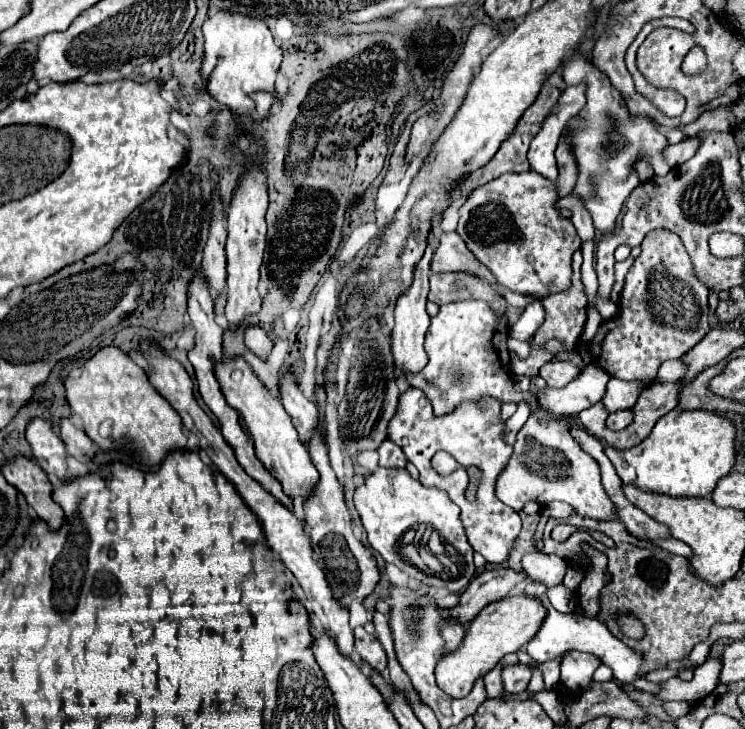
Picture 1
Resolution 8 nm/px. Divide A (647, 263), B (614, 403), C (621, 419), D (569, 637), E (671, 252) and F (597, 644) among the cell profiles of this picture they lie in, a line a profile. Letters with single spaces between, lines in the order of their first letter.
A E
B
C
D F

